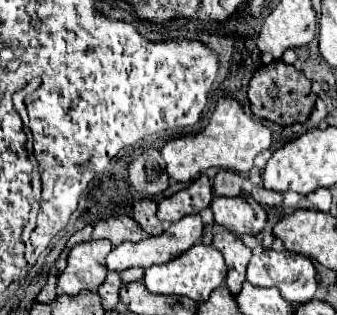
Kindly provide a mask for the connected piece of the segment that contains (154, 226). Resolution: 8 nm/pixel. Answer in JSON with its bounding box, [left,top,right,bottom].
[133,200,163,236]

